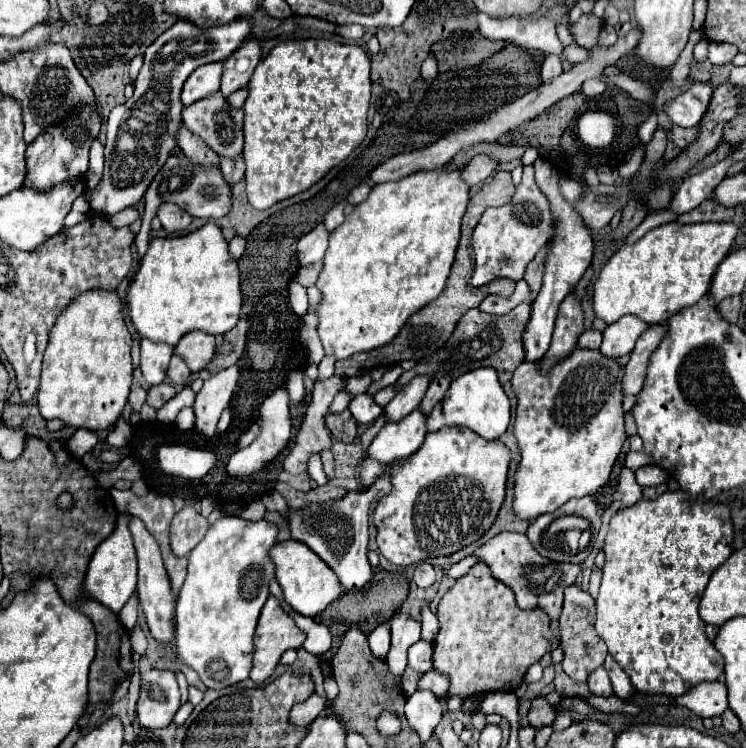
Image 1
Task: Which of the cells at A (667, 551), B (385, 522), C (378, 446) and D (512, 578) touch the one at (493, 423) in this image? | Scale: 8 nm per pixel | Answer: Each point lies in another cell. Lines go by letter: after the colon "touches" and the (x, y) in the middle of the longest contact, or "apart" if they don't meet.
A: apart
B: touches (468, 428)
C: touches (426, 424)
D: apart

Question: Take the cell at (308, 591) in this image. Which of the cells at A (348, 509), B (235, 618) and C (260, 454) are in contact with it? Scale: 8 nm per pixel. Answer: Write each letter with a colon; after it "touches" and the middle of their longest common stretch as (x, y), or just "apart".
A: touches (321, 559)
B: touches (270, 559)
C: apart

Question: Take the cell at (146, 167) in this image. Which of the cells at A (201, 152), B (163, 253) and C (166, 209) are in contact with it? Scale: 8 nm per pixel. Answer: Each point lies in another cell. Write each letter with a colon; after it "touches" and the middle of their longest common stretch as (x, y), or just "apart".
A: touches (175, 135)
B: apart
C: apart

